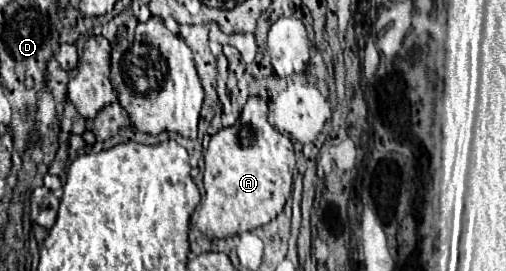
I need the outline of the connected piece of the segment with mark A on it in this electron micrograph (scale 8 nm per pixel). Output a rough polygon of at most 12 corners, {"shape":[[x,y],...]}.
{"shape":[[251,96],[211,136],[197,226],[255,230],[293,190],[289,136]]}

